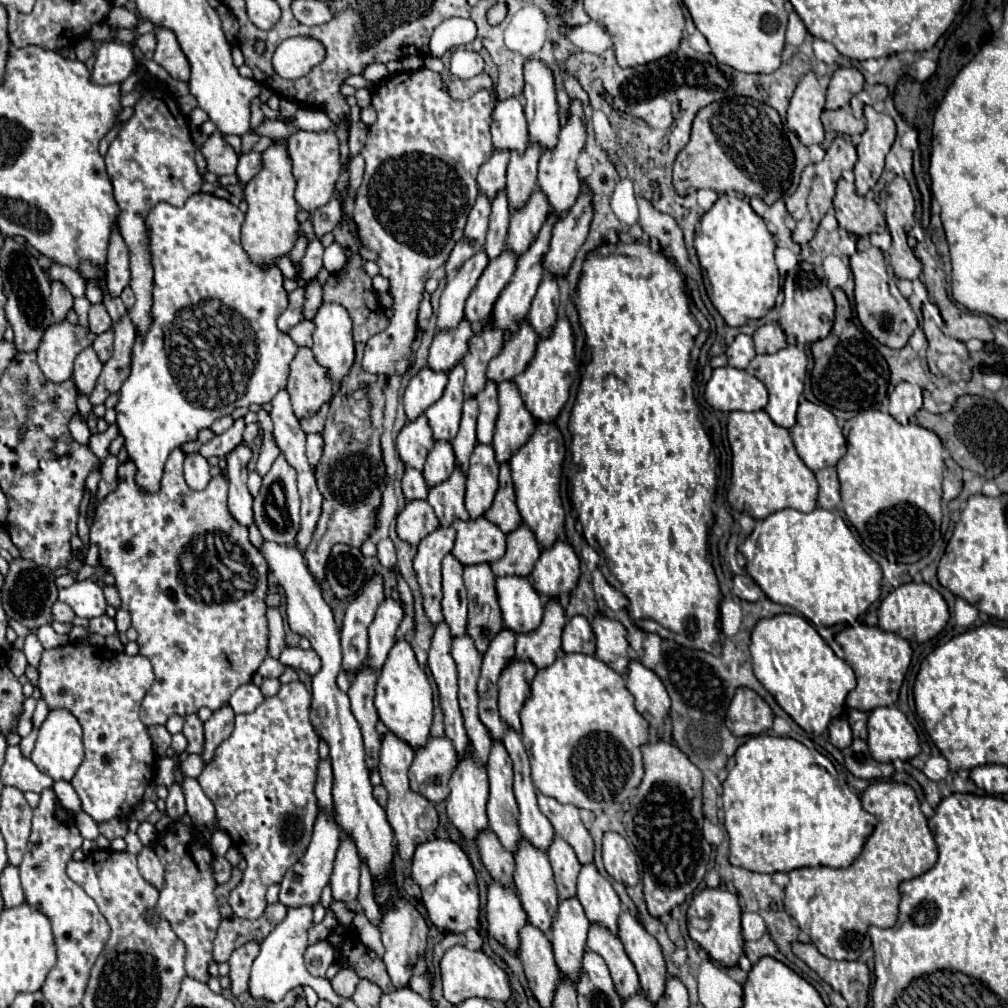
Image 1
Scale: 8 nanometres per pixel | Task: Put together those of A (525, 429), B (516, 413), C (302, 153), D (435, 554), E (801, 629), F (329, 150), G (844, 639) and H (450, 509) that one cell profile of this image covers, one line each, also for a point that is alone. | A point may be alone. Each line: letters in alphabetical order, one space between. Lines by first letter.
A B
C F
D
E
G
H

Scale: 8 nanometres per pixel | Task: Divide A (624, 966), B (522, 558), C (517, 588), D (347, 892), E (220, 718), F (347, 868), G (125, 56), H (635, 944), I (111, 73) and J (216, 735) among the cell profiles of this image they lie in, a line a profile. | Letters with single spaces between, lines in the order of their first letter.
A
B
C
D F
E J
G I
H

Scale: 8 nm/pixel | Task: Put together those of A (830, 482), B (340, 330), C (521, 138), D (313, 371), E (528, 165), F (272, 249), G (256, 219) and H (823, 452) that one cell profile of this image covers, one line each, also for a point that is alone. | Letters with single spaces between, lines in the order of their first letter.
A
B
C
D
E
F G
H

